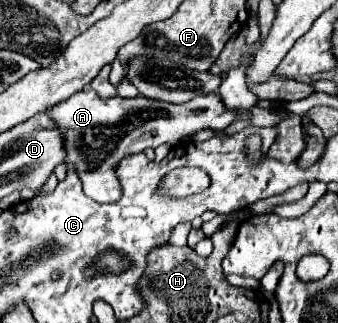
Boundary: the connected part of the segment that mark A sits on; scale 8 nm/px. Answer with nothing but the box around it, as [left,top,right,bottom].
[47,90,249,202]

